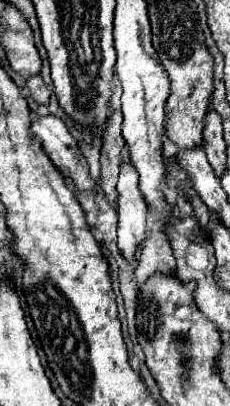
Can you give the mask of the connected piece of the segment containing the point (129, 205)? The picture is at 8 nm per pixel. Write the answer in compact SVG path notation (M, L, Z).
M123 151L123 165L121 175L117 183L119 199L117 199L117 213L119 213L119 251L123 259L129 263L135 263L135 255L139 249L139 243L145 239L145 221L147 221L147 205L141 197L141 191L137 189L137 173L129 163L127 151Z

